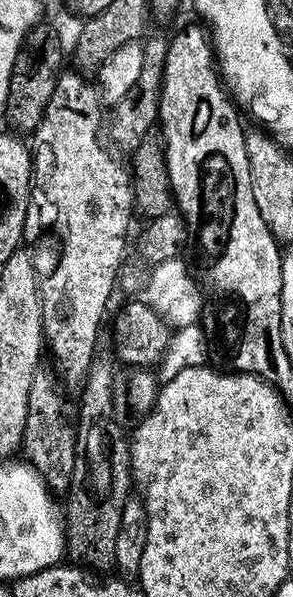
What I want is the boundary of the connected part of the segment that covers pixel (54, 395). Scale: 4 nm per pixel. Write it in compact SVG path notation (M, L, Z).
M36 371L30 382L20 451L22 459L40 474L50 493L61 496L71 487L73 468L76 464L75 426L65 416L62 389L56 377L43 371Z

